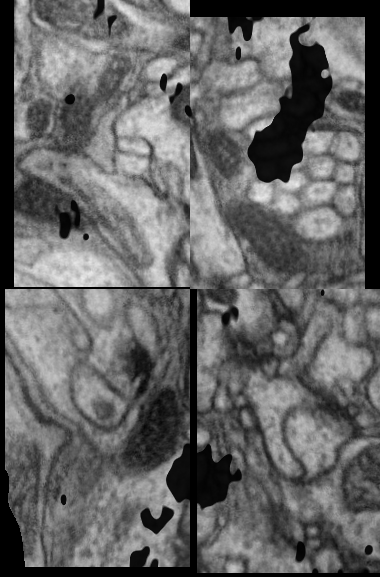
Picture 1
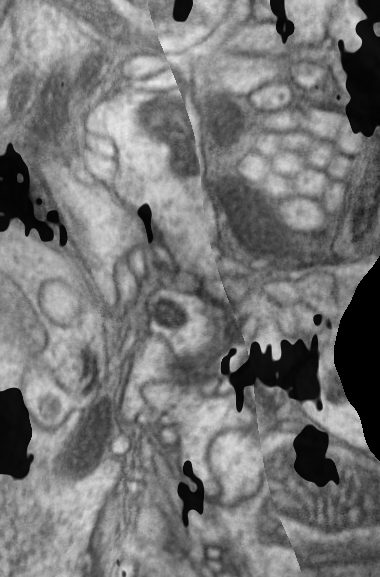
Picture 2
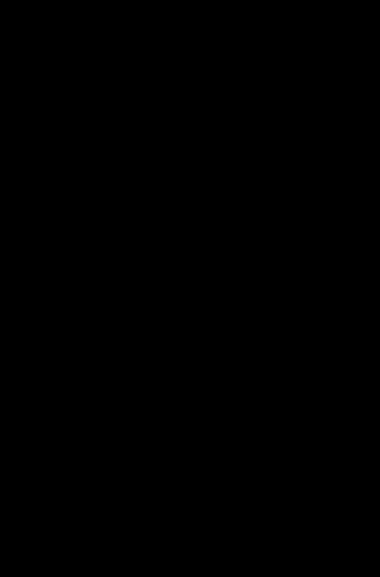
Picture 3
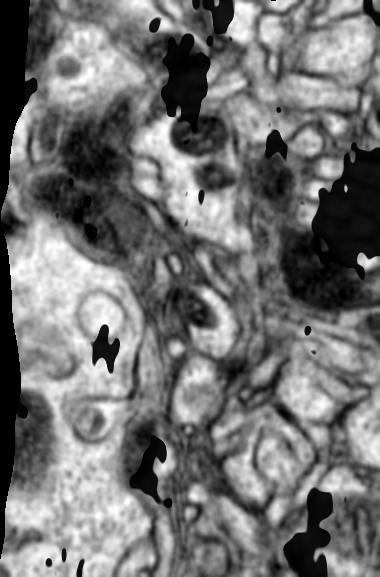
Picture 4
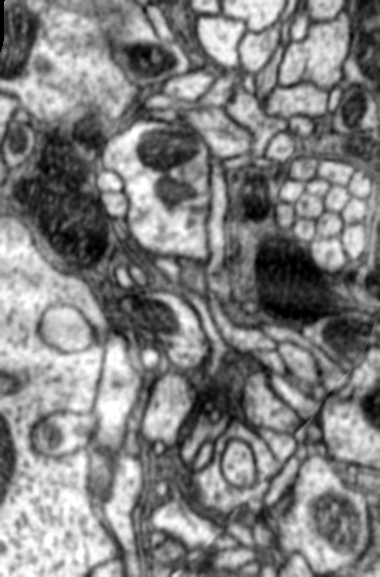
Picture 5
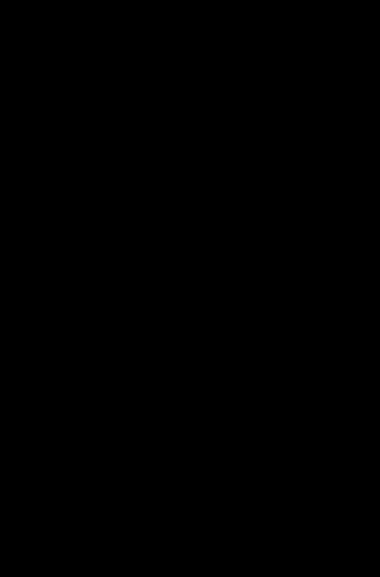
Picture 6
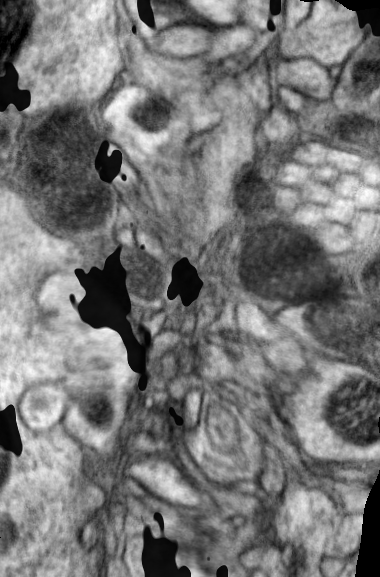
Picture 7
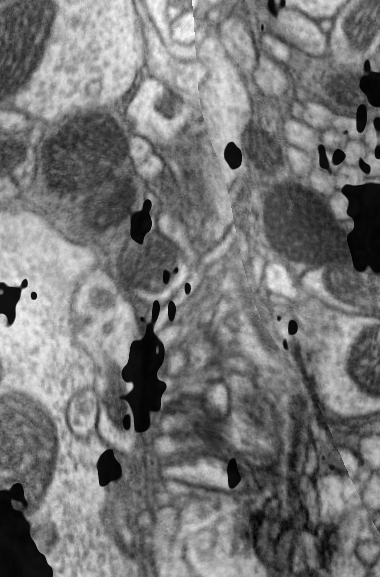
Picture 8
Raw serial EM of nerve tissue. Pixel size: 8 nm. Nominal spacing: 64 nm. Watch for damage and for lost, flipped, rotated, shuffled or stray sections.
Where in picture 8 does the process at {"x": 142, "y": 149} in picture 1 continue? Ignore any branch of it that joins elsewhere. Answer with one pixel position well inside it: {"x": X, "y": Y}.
{"x": 141, "y": 147}

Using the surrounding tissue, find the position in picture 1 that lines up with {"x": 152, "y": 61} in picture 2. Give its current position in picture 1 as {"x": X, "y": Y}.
{"x": 173, "y": 60}

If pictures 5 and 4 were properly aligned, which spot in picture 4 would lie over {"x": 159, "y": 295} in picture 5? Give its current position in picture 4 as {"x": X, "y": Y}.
{"x": 192, "y": 285}

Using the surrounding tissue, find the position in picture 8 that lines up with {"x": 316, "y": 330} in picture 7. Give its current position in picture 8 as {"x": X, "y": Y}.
{"x": 334, "y": 289}

